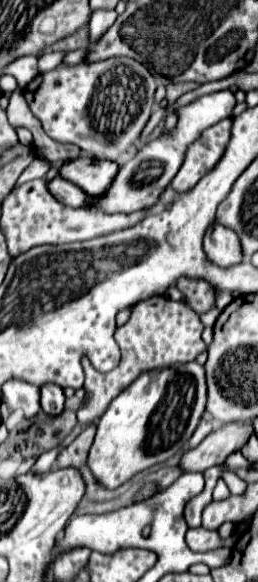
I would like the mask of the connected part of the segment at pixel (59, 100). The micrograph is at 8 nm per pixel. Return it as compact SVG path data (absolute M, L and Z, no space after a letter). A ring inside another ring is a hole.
M108 58L100 60L94 66L88 64L76 64L76 66L66 66L60 64L58 68L38 74L24 90L24 98L32 110L32 114L40 120L44 132L64 144L74 144L78 146L84 154L96 160L112 160L116 162L120 154L128 152L136 140L140 138L150 114L152 114L152 104L154 104L154 92L156 92L156 80L144 68L140 62L132 58Z

